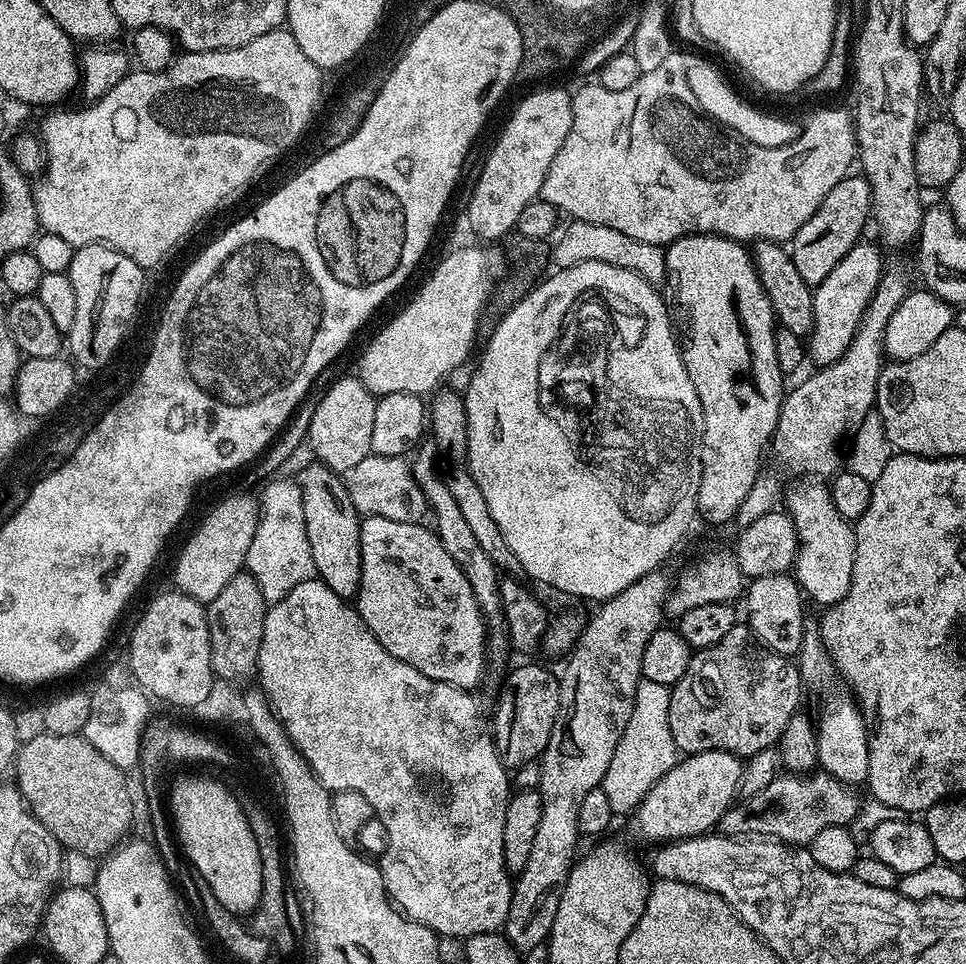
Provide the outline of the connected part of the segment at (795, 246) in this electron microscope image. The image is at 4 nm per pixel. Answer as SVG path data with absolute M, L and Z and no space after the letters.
M849 174L843 180L837 182L834 190L822 198L822 206L809 220L794 234L790 241L790 255L798 274L809 286L815 286L846 258L846 254L856 244L861 243L860 231L864 223L869 223L870 209L872 206L872 190L868 180L863 174Z

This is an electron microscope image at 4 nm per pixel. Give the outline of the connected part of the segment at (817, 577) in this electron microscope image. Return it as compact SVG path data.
M804 482L792 493L787 493L786 511L794 522L800 539L800 548L796 552L794 579L800 585L803 595L819 606L831 606L846 598L854 570L856 553L856 533L853 525L834 510L834 498L831 487L820 482Z

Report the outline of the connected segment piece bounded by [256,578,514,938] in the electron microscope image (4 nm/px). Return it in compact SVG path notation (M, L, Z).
M313 578L302 582L298 586L294 586L294 590L290 590L290 594L286 594L286 598L282 598L278 603L271 605L264 613L264 629L262 630L262 642L260 653L257 656L256 667L258 669L258 677L260 676L259 687L265 696L268 697L269 704L272 705L273 712L280 719L280 725L286 730L286 734L292 739L292 745L302 754L302 758L310 766L310 770L318 778L318 782L322 782L322 786L328 789L329 793L345 792L346 790L354 790L358 794L362 794L362 798L366 798L366 802L370 802L375 819L380 819L380 824L384 827L384 836L388 841L384 844L384 857L378 860L380 865L380 873L384 876L384 889L388 891L388 898L404 913L410 920L418 921L422 926L426 926L430 931L435 932L437 937L444 936L460 936L459 938L467 938L474 934L486 934L487 932L500 932L504 926L504 919L510 910L510 902L512 901L513 877L510 875L506 865L504 865L504 855L502 854L502 829L506 827L506 806L510 799L510 772L505 768L504 763L500 760L500 755L496 753L496 746L493 737L490 735L489 729L486 727L486 720L480 717L480 708L476 705L476 700L472 697L473 693L467 688L459 688L453 684L446 682L438 682L426 678L426 674L422 674L418 670L414 670L414 666L410 666L406 662L402 662L398 658L394 658L394 654L390 654L382 646L382 642L378 642L378 638L374 638L374 634L366 626L366 622L356 611L355 607L345 597L334 594L334 590L330 590L330 586L326 586L318 578Z

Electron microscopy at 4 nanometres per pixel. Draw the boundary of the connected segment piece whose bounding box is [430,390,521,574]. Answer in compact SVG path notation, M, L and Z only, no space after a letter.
M440 390L430 400L430 436L434 443L434 452L442 465L442 475L446 486L450 489L464 519L470 525L475 540L482 545L482 550L495 562L497 569L504 574L516 574L521 571L518 558L514 558L514 550L506 546L506 538L502 538L502 530L498 530L498 522L490 515L490 506L486 506L486 498L482 490L478 490L478 482L474 482L474 474L468 472L468 419L464 397L459 391L444 392Z

